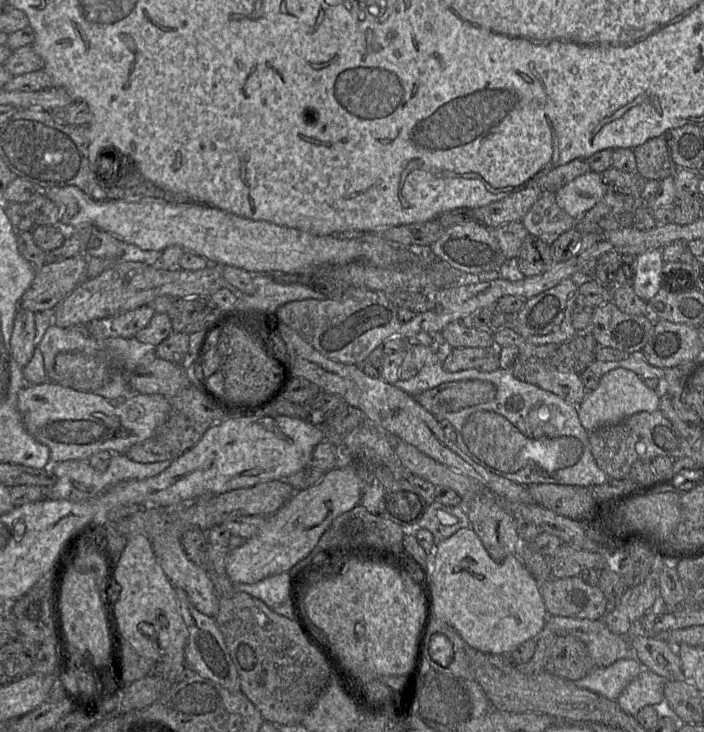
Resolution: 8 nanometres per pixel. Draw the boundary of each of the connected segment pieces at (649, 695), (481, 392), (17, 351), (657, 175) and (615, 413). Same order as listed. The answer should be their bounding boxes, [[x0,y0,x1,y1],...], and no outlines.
[[617,668,668,716],[413,380,496,421],[10,308,35,368],[633,136,679,181],[578,368,660,431]]

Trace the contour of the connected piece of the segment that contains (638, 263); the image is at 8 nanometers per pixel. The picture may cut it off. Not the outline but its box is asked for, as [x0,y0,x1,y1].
[632,249,663,302]

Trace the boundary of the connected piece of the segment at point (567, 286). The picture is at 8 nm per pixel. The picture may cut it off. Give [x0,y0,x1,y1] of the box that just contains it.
[507,278,578,346]

